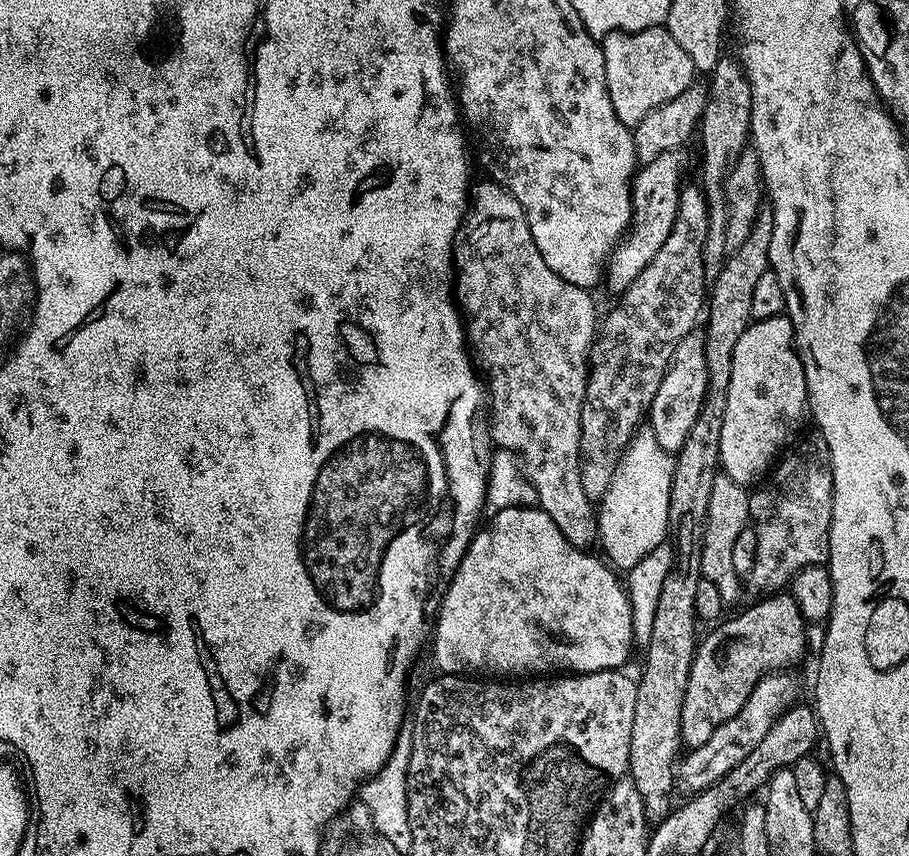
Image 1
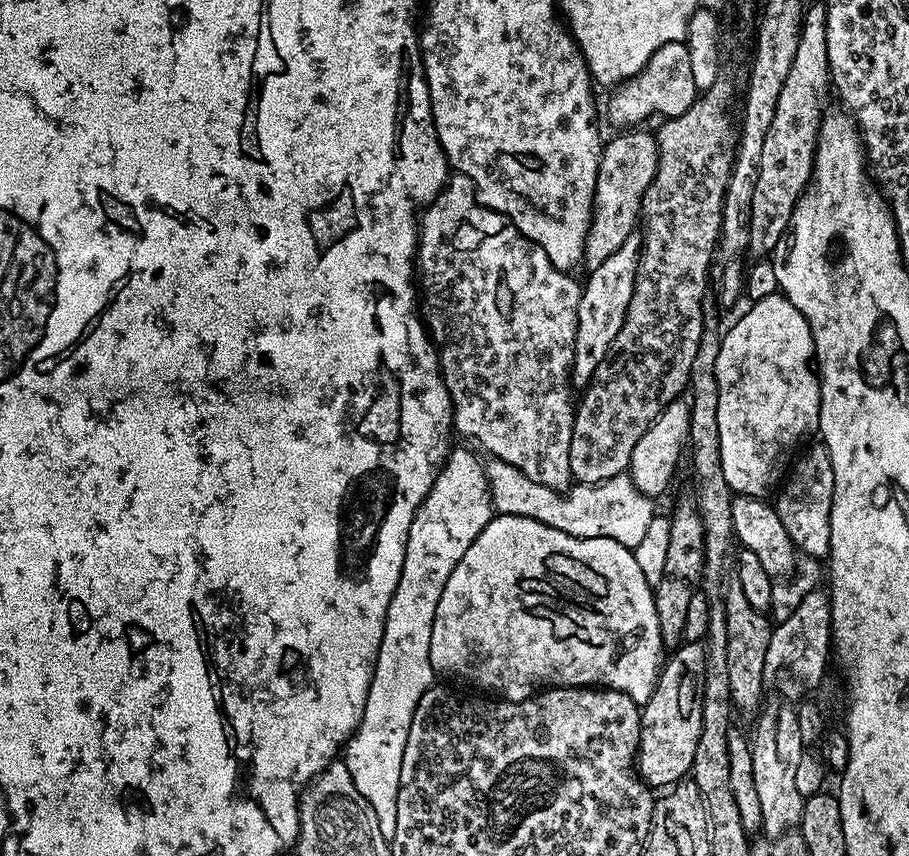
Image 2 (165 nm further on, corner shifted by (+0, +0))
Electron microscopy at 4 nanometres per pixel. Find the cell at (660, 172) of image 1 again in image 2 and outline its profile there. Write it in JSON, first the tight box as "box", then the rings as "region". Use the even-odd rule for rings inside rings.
{"box":[570,234,642,389],"region":[[[633,234],[606,258],[599,266],[591,269],[582,284],[580,301],[576,307],[578,314],[578,330],[574,338],[574,358],[570,379],[577,389],[587,388],[592,380],[594,370],[598,370],[598,362],[606,358],[610,350],[610,342],[618,338],[618,330],[622,330],[622,322],[626,322],[626,310],[630,306],[630,298],[634,296],[634,282],[640,269],[640,254],[642,240],[639,235]]]}

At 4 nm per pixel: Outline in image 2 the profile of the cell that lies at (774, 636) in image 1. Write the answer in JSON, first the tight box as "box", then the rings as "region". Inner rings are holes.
{"box":[636,642,704,790],"region":[[[684,642],[669,656],[672,657],[663,661],[654,694],[642,705],[640,714],[640,749],[636,752],[636,767],[641,780],[653,790],[675,786],[691,773],[694,750],[698,750],[698,734],[702,734],[704,645]]]}

